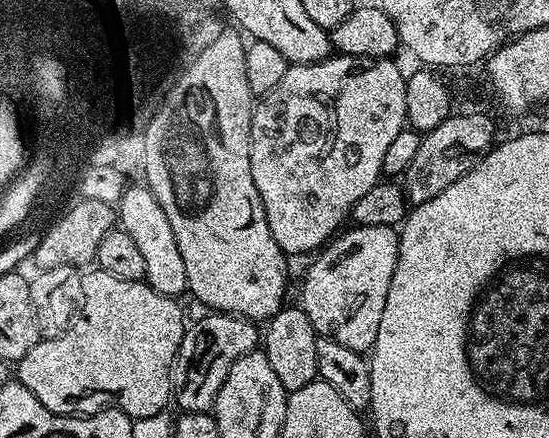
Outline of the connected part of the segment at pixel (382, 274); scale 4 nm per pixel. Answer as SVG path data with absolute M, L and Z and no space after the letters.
M353 225L351 229L337 233L311 259L312 267L304 278L304 291L298 302L306 316L310 316L310 324L314 324L319 337L338 340L338 344L346 344L346 348L368 352L376 343L382 308L386 308L386 292L390 292L390 280L394 276L400 255L400 236L391 226Z

